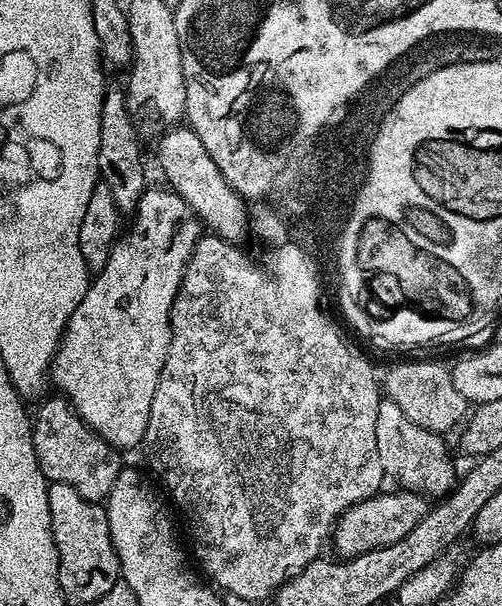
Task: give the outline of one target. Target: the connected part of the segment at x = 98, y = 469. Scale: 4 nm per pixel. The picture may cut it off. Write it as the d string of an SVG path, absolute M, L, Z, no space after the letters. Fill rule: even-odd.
M46 398L40 404L37 415L32 416L33 448L39 461L39 469L49 483L71 485L79 497L92 503L108 500L111 485L119 477L123 466L118 448L112 447L106 439L101 439L85 422L75 414L64 398Z

